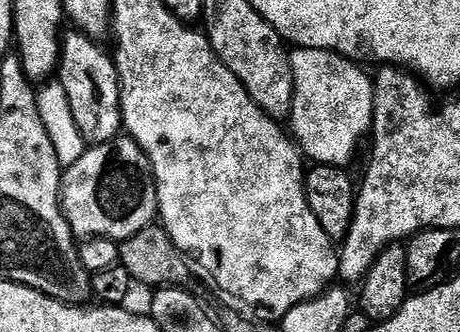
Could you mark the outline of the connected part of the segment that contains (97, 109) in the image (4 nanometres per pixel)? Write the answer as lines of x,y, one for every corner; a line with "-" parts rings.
78,28
64,33
61,38
61,53
57,67
57,79
63,85
63,94
67,97
67,106
71,109
71,118
84,138
84,143
94,144
107,142
111,138
120,137
124,129
123,110
119,107
119,69
115,66
115,59
98,46
96,39

